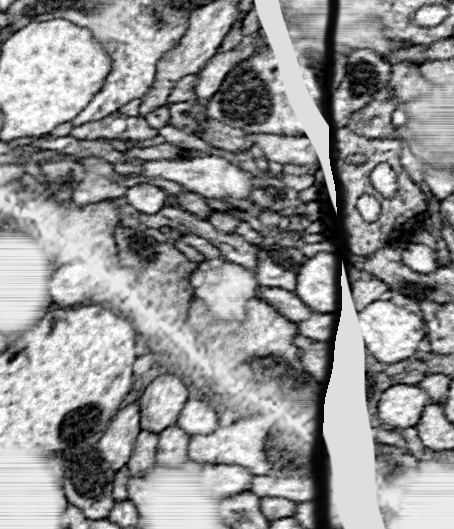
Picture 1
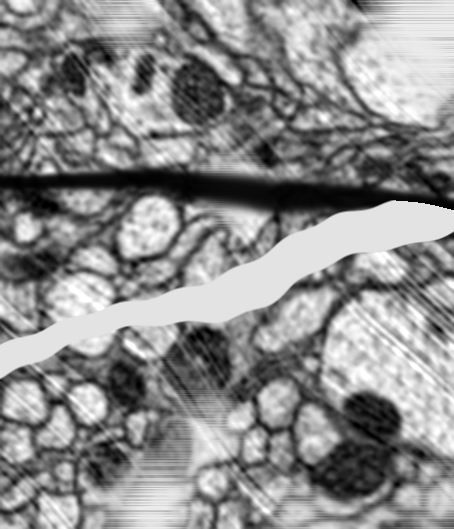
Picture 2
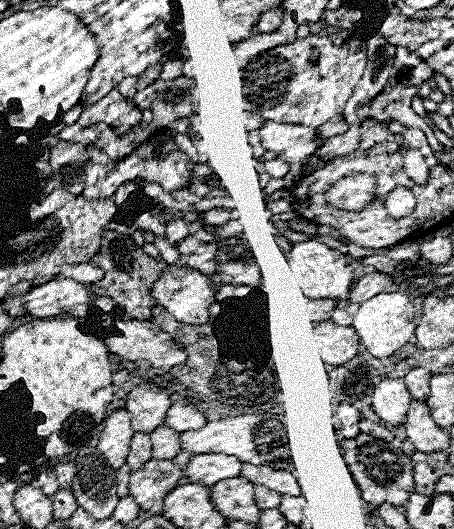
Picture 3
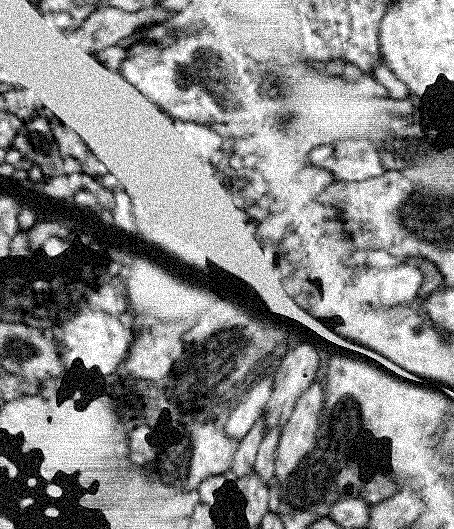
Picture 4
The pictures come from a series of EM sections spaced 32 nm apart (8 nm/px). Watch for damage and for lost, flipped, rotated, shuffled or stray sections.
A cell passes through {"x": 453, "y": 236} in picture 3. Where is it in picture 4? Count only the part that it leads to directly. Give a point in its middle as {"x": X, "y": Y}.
{"x": 21, "y": 247}

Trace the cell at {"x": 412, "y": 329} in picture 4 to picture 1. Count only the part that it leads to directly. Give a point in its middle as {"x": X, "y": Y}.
{"x": 64, "y": 381}

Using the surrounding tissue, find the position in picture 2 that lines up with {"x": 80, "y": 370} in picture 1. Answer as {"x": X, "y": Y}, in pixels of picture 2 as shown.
{"x": 375, "y": 357}

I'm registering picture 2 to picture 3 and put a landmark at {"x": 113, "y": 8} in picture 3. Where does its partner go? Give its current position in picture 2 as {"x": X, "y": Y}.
{"x": 327, "y": 19}

